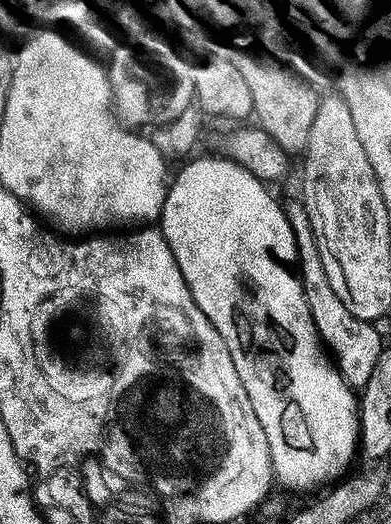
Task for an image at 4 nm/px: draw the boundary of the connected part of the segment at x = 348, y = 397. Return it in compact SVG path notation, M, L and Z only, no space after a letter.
M210 154L202 155L195 157L190 164L183 165L178 170L174 180L172 177L165 193L159 231L162 238L167 242L171 254L177 259L177 265L191 290L194 302L199 306L199 310L203 310L203 314L207 314L207 318L215 326L215 330L219 330L219 334L231 354L231 362L235 362L235 374L239 374L239 382L243 382L243 390L247 390L247 398L251 398L251 406L255 410L255 418L259 418L259 426L263 426L263 434L267 438L276 483L290 488L293 492L309 492L312 488L327 483L328 480L333 482L344 477L350 471L350 469L348 470L349 463L352 462L353 455L358 455L361 439L359 400L354 389L350 388L349 383L341 377L336 363L330 359L322 345L321 337L317 334L317 327L313 324L311 312L305 301L305 288L301 285L300 275L294 269L292 272L291 269L281 265L296 265L299 260L295 236L289 225L289 220L285 217L282 201L277 201L265 189L268 188L266 181L255 178L255 174L243 170L233 160L225 160L223 157Z

